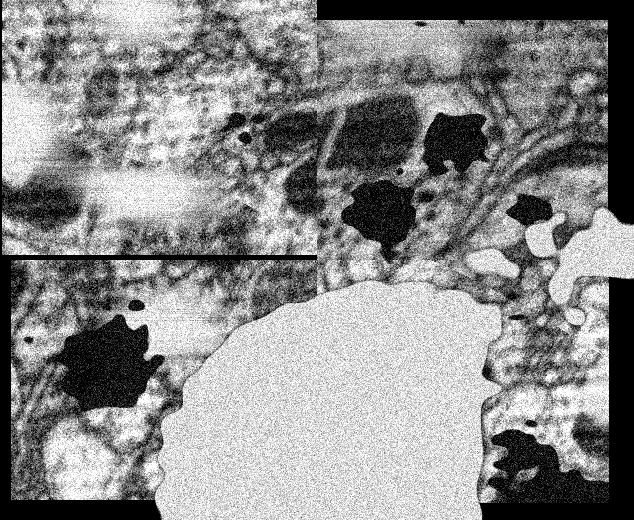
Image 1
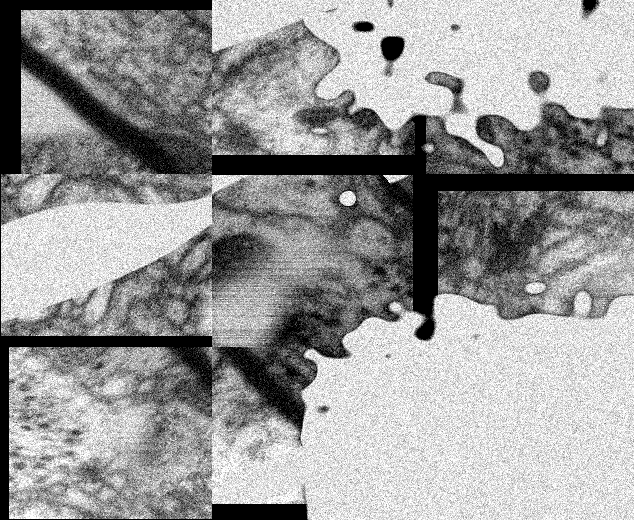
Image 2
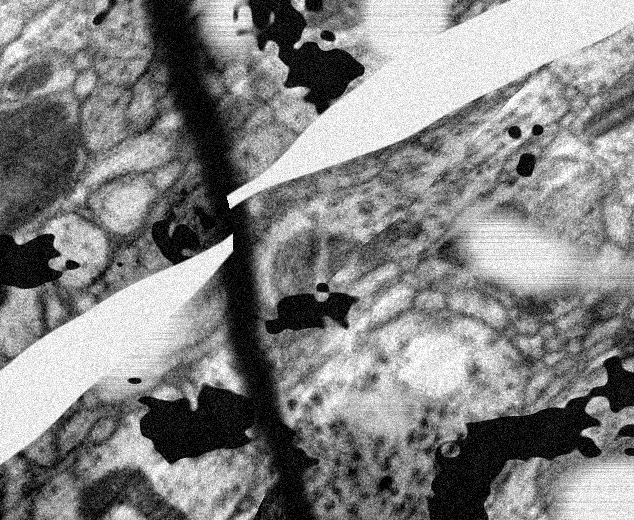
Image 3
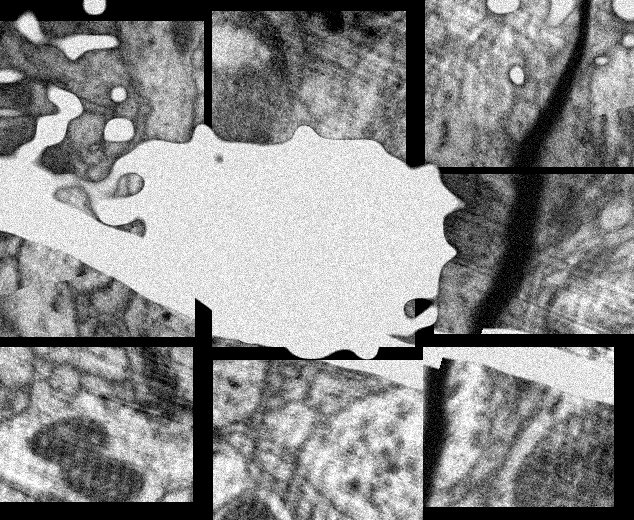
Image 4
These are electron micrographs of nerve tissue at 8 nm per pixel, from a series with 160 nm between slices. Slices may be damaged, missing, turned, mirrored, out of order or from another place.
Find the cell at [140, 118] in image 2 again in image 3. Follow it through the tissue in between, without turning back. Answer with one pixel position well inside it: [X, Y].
[565, 146]

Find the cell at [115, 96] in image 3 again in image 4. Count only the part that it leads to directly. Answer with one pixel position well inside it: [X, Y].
[84, 129]

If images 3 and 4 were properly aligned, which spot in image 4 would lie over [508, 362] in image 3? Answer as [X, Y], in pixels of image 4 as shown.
[516, 313]

